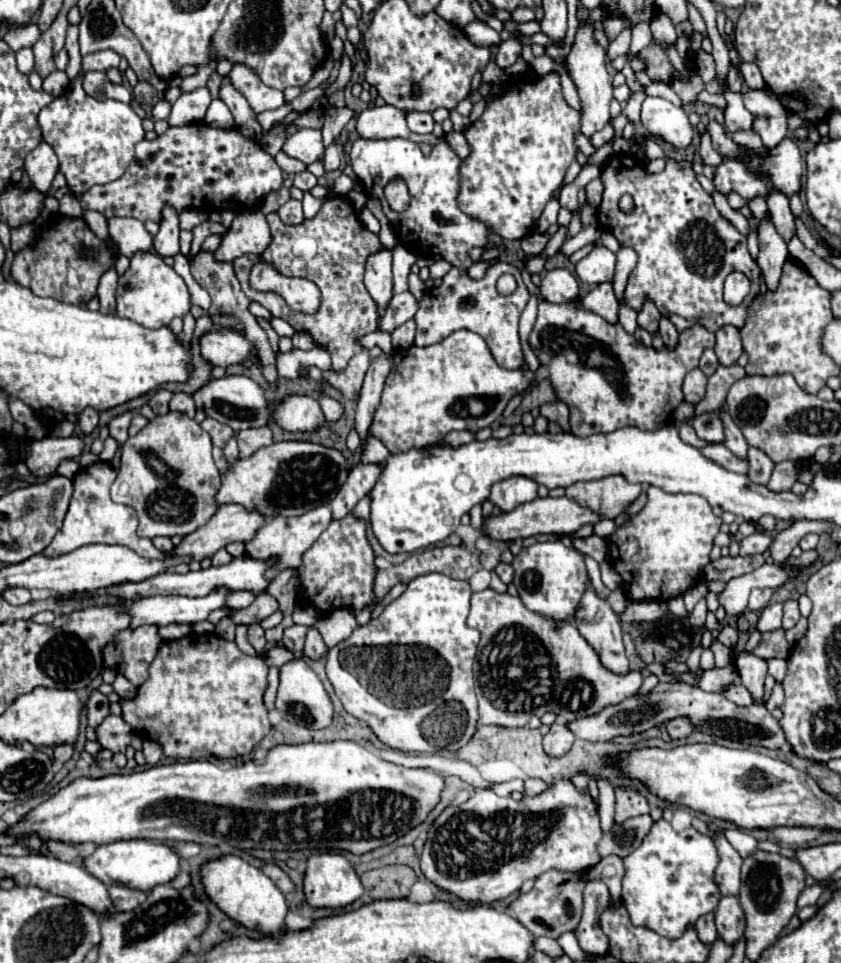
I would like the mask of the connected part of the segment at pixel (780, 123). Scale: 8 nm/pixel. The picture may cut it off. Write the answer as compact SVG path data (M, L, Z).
M765 89L749 91L743 95L743 101L747 110L754 116L753 129L761 135L763 145L773 149L787 137L787 113L779 99L772 97Z

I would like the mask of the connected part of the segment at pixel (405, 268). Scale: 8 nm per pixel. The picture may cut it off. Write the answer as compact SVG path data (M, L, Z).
M399 243L393 249L393 291L395 293L403 293L409 289L407 279L409 279L409 273L415 261L417 261L417 253L411 251L409 247Z

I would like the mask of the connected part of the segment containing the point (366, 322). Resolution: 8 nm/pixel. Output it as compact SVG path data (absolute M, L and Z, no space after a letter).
M331 197L323 203L319 213L311 219L307 219L301 225L285 225L277 213L267 215L267 223L271 229L271 243L263 253L263 259L273 263L283 275L289 277L303 277L313 281L321 291L321 305L317 313L297 313L287 303L273 293L257 293L249 287L249 269L253 265L253 255L243 255L233 261L235 275L241 283L243 293L251 299L261 303L265 309L271 311L271 315L287 321L289 313L289 325L295 331L305 331L313 337L313 341L319 347L329 349L333 359L333 369L341 371L345 369L347 361L359 353L363 347L357 343L357 339L365 333L371 333L377 329L379 323L379 305L373 301L369 291L363 285L363 271L365 271L365 259L377 251L379 237L373 235L367 227L363 227L357 219L357 213L349 199L345 197Z

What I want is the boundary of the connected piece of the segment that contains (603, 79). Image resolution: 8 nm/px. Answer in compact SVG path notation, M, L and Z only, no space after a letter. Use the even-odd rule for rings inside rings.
M591 21L579 23L579 31L575 35L575 43L567 55L567 71L577 85L581 103L585 113L581 115L581 131L587 139L591 139L597 131L601 131L611 115L609 115L609 103L613 99L613 87L611 87L611 77L605 71L605 49L593 39L593 25Z

